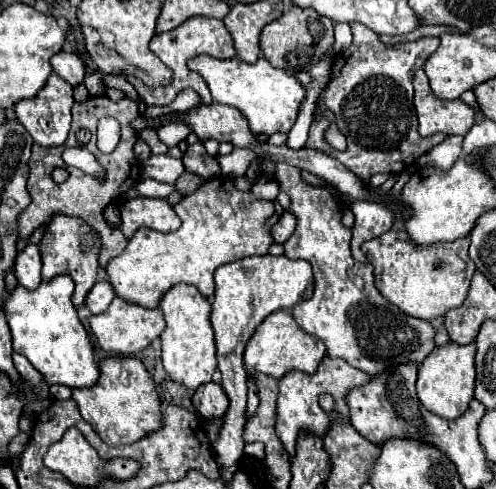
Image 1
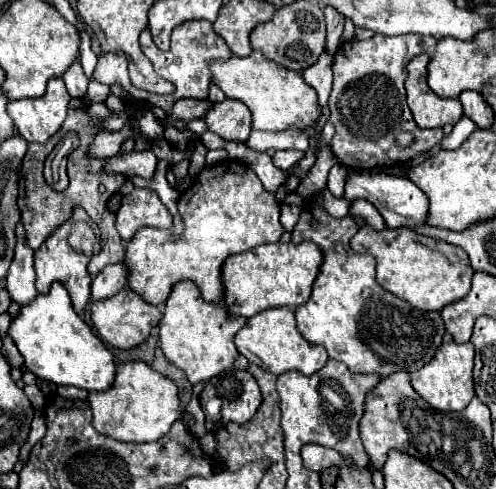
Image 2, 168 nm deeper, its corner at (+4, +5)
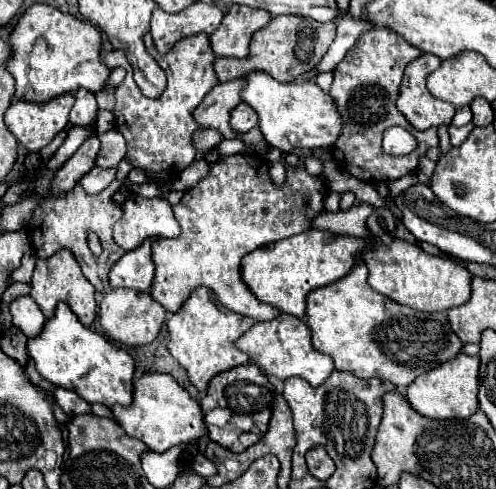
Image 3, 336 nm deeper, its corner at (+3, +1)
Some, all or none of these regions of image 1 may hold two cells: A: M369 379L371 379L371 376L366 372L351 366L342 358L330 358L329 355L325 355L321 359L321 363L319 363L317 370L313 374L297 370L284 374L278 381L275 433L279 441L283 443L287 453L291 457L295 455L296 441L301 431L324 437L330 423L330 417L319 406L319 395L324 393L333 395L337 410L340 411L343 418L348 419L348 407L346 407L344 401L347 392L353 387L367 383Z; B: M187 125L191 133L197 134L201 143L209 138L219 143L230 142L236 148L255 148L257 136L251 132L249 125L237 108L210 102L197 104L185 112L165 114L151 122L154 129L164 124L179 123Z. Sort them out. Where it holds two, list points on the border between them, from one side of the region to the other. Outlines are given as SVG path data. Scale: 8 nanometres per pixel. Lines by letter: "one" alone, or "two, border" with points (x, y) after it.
A: one
B: one

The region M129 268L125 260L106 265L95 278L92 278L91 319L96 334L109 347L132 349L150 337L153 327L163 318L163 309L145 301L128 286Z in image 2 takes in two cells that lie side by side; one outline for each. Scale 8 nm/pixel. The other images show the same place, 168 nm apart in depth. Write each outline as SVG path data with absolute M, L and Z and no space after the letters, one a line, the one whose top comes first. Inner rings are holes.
M125 260L106 265L95 278L92 278L90 300L101 300L112 297L128 286L129 268Z
M126 286L112 297L92 300L90 303L91 319L96 334L109 347L118 349L132 349L145 342L150 337L153 327L163 318L163 309L145 301L133 289Z

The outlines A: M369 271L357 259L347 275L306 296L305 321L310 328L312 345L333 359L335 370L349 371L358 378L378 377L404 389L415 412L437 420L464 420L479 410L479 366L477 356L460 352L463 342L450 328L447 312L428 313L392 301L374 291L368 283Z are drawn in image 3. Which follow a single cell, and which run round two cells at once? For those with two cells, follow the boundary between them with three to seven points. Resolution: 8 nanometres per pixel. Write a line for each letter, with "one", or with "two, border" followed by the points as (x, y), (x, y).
A: two, border (459, 351), (452, 358), (437, 364), (429, 371), (417, 376), (404, 389)

